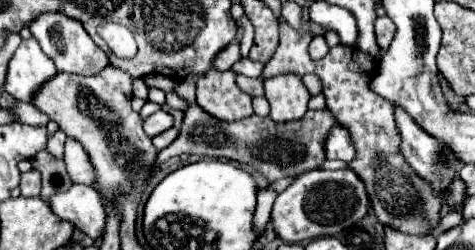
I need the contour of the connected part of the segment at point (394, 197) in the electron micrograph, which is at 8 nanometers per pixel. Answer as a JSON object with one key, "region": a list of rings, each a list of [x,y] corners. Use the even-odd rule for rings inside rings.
{"region":[[[281,16],[279,18],[279,46],[273,58],[265,64],[261,78],[267,80],[279,74],[319,76],[323,84],[323,94],[327,98],[327,108],[337,118],[339,126],[345,126],[351,132],[357,158],[349,164],[349,168],[355,170],[357,176],[363,180],[379,222],[395,226],[407,234],[435,232],[435,224],[439,222],[439,212],[443,208],[443,202],[425,184],[423,178],[419,178],[409,166],[405,166],[405,160],[397,154],[399,136],[397,136],[397,128],[393,122],[393,108],[385,98],[369,90],[369,82],[373,80],[373,74],[377,72],[377,62],[369,58],[367,54],[363,54],[359,48],[349,48],[349,46],[335,46],[329,50],[325,58],[311,60],[307,54],[309,36],[313,34],[301,28],[293,28]],[[377,172],[379,172],[379,186],[367,186],[373,182]]]}

